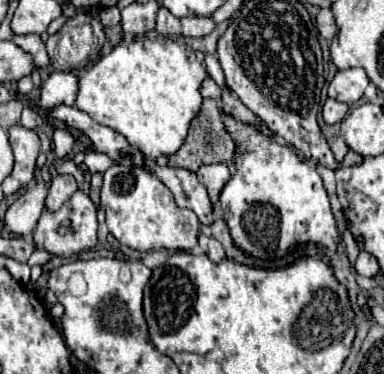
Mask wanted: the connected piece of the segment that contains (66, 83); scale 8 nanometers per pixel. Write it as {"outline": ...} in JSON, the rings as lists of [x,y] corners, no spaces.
{"outline":[[[54,72],[46,82],[42,82],[40,104],[46,110],[54,110],[56,106],[72,106],[78,92],[78,78],[72,72]]]}

